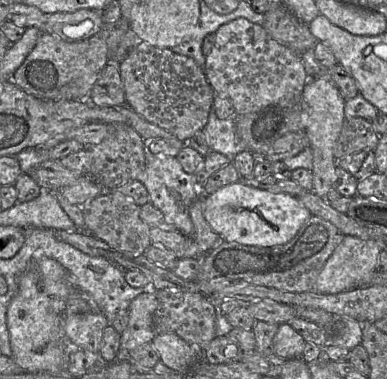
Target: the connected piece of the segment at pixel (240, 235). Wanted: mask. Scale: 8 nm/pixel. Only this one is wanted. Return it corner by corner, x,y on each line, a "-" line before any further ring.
242,181
212,194
202,194
203,215
211,229
226,242
273,247
289,242
312,215
296,196
255,188

